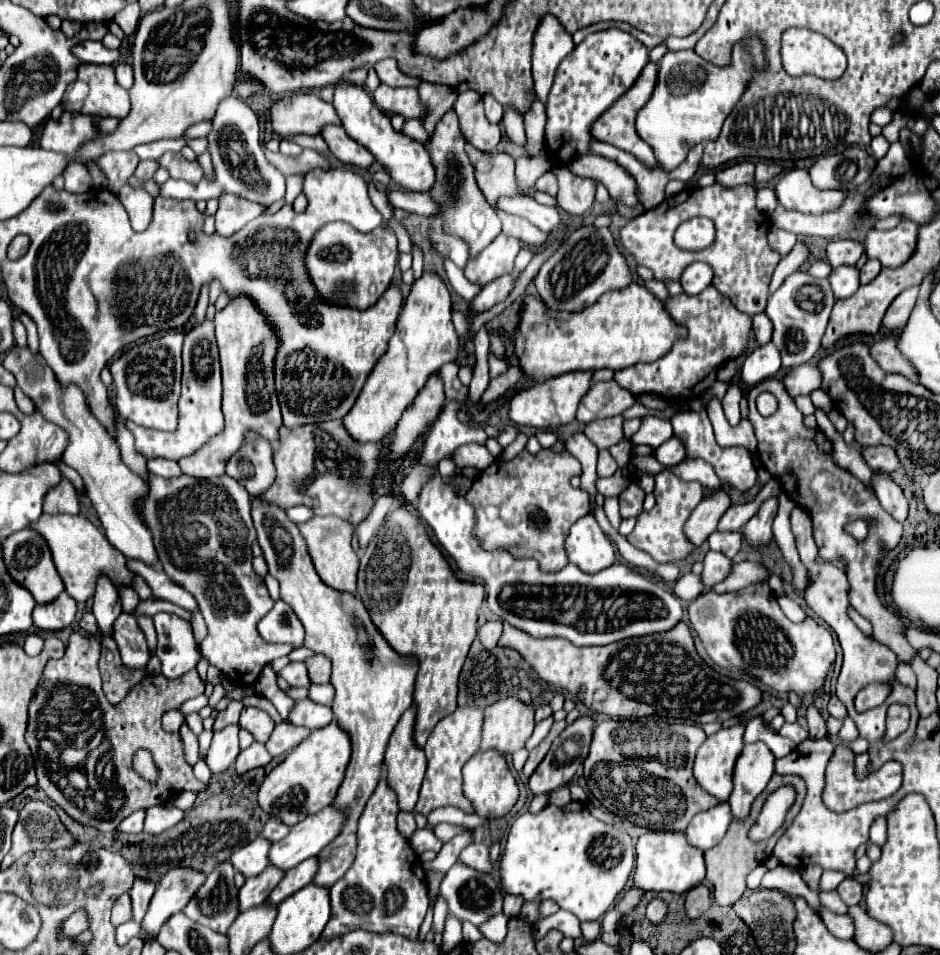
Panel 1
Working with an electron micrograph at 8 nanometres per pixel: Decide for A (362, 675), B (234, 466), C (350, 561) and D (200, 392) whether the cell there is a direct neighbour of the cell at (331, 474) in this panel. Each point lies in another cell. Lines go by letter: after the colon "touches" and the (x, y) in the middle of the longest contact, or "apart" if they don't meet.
A: touches (273, 503)
B: touches (275, 472)
C: touches (338, 517)
D: apart

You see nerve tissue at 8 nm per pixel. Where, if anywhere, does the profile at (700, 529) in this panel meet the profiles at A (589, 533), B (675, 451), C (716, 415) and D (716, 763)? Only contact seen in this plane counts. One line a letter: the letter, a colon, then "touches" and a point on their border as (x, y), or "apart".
A: apart
B: apart
C: apart
D: apart

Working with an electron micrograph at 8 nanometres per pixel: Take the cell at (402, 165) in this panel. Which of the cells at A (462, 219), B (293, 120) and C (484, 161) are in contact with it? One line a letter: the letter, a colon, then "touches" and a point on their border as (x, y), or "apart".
A: touches (433, 167)
B: touches (336, 113)
C: apart

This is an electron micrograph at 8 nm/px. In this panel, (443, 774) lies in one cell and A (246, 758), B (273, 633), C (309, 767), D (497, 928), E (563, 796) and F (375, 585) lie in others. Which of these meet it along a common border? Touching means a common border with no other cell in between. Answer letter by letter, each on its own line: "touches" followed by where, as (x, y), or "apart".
A: apart
B: apart
C: apart
D: apart
E: apart
F: touches (435, 725)

